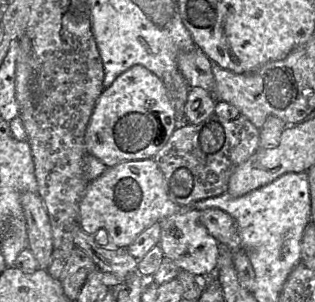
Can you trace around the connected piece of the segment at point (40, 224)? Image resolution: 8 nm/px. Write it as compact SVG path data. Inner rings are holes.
M24 192L21 196L26 224L28 248L40 269L47 269L53 251L51 226L47 211L38 193Z

